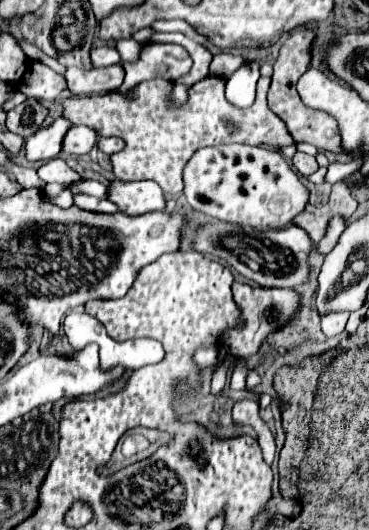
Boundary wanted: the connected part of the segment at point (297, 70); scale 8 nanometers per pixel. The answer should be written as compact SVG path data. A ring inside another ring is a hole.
M295 30L291 32L291 36L283 42L279 56L273 64L273 78L271 78L271 86L269 86L269 108L285 122L289 134L293 136L295 144L297 142L309 142L313 146L317 146L323 152L335 152L335 154L345 154L345 150L341 148L341 138L339 138L339 128L335 118L331 118L331 114L321 112L321 110L313 110L307 108L297 90L295 84L297 80L305 74L305 70L309 68L311 62L311 44L315 40L315 30Z

